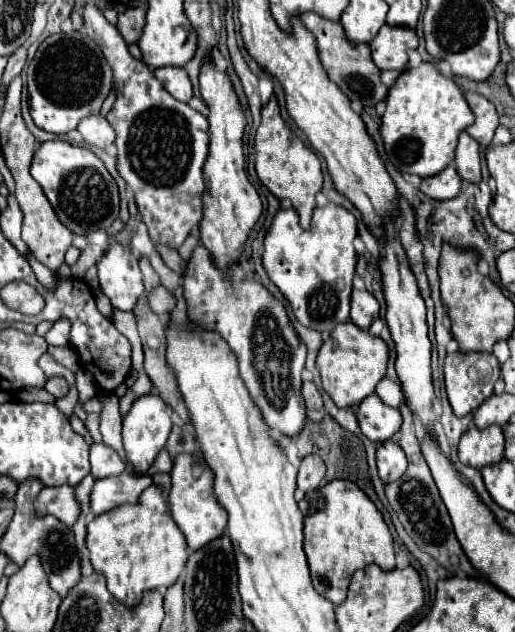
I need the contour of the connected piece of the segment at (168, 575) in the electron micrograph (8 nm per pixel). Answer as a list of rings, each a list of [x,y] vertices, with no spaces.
[[[155,484],[143,492],[137,506],[119,506],[95,516],[87,524],[87,550],[95,572],[107,578],[109,592],[127,608],[135,608],[145,592],[175,584],[189,558],[185,536],[173,522]]]

